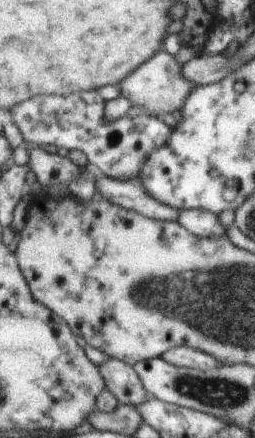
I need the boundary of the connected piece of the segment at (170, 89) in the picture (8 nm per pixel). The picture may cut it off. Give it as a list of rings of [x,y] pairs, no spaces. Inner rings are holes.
[[[162,50],[157,52],[149,61],[146,61],[138,70],[134,70],[126,80],[118,82],[120,96],[130,100],[131,107],[141,108],[140,114],[147,114],[164,120],[166,114],[172,116],[174,110],[183,110],[190,94],[199,85],[196,82],[190,82],[186,78],[184,64],[177,62],[174,56]]]

